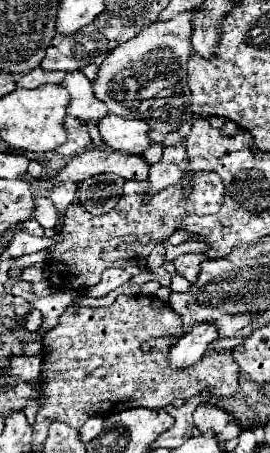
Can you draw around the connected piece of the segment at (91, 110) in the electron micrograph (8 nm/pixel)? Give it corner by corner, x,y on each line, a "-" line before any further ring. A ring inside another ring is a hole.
67,72
61,86
65,86
71,94
71,102
67,106
69,116
81,120
83,124
99,124
109,114
109,108
95,98
91,82
83,72

